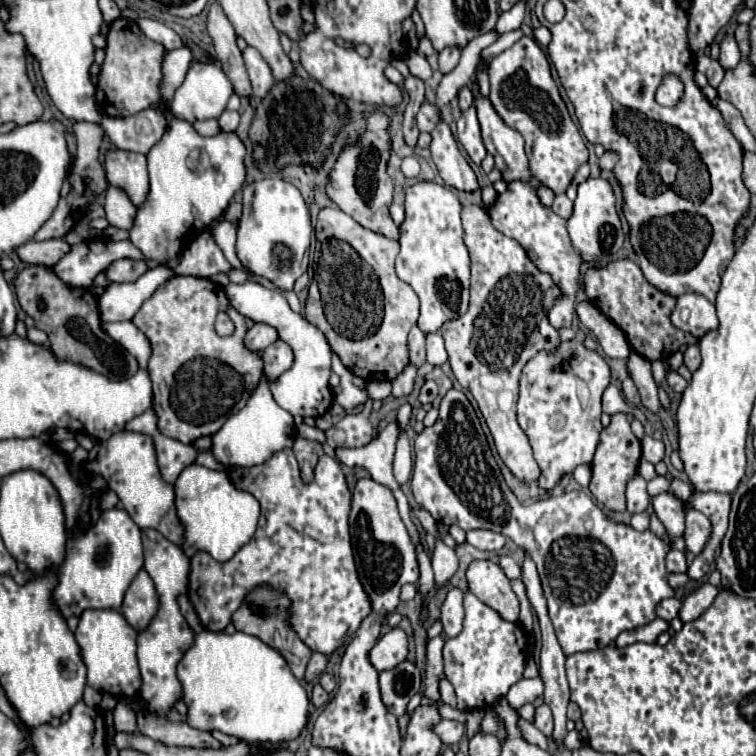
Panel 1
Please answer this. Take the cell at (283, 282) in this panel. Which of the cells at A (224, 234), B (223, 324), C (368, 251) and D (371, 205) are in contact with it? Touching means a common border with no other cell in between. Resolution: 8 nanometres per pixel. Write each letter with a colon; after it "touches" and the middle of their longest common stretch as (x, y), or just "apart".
A: touches (235, 248)
B: apart
C: touches (313, 235)
D: apart

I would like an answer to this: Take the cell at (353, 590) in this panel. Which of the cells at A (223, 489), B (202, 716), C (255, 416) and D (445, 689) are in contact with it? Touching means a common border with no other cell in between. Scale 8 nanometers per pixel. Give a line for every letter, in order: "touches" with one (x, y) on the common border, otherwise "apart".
A: touches (254, 531)
B: touches (213, 630)
C: touches (261, 462)
D: apart

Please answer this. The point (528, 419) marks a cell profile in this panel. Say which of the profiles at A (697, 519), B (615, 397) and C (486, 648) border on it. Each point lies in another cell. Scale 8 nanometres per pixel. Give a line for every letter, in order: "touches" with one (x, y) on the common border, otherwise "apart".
A: apart
B: touches (601, 397)
C: apart

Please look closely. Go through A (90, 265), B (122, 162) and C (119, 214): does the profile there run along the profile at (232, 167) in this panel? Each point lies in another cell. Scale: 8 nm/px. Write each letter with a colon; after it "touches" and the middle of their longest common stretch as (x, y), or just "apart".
A: touches (137, 248)
B: touches (148, 180)
C: touches (134, 218)

